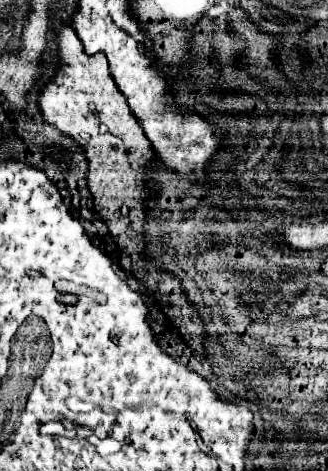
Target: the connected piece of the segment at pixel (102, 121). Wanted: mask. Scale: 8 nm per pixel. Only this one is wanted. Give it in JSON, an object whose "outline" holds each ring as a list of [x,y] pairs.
{"outline":[[[71,26],[61,28],[57,42],[61,70],[39,96],[43,118],[55,124],[61,132],[73,136],[77,142],[79,138],[107,138],[107,146],[151,146],[141,122],[129,108],[127,100],[117,92],[117,84],[111,78],[105,54],[85,54],[83,44]]]}

